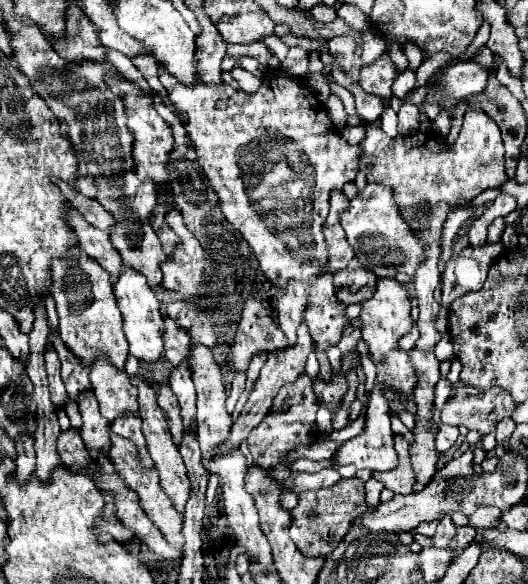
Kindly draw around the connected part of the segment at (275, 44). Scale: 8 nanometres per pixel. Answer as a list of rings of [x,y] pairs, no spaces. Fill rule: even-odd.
[[[275,35],[263,39],[264,42],[262,43],[269,47],[269,49],[278,57],[280,64],[282,64],[288,53],[289,47]]]

